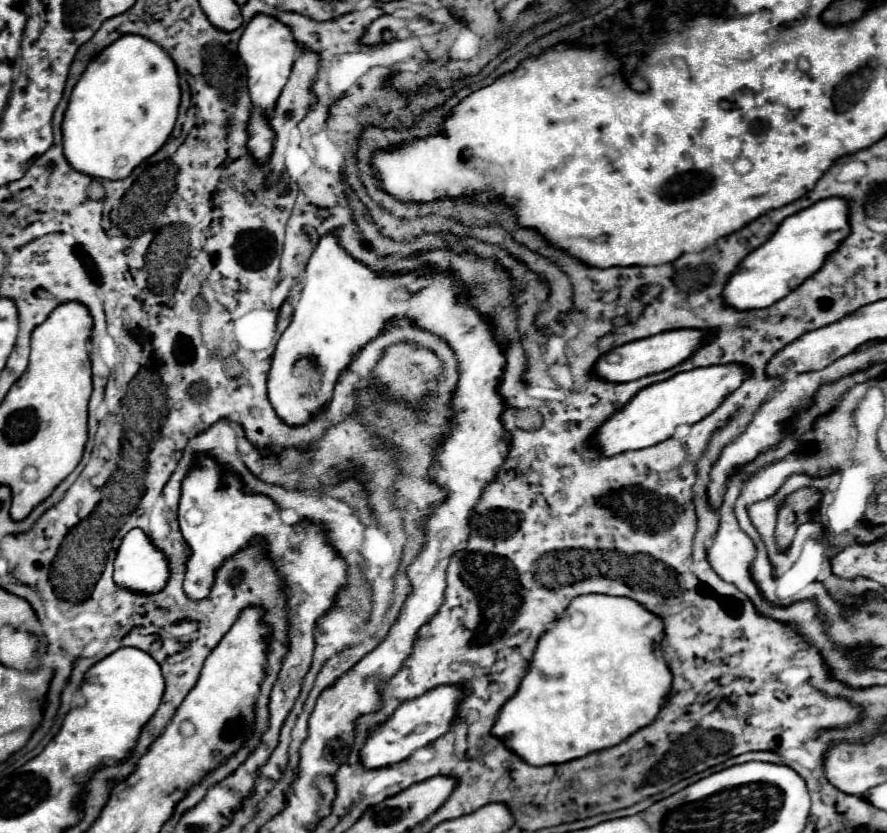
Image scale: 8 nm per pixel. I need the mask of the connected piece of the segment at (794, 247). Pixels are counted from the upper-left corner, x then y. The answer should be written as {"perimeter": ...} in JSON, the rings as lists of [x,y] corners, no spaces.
{"perimeter":[[[822,199],[808,209],[782,221],[778,231],[756,251],[752,251],[724,287],[724,301],[738,311],[770,307],[788,291],[798,289],[810,275],[822,269],[826,255],[838,249],[838,243],[850,235],[846,199]]]}

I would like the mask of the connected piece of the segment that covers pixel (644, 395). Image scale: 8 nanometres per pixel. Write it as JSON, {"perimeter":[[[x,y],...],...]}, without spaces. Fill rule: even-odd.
{"perimeter":[[[738,363],[728,365],[712,365],[702,369],[692,369],[678,373],[666,381],[654,383],[640,393],[634,395],[634,399],[614,413],[596,433],[592,439],[592,445],[602,451],[602,455],[612,457],[630,449],[644,449],[658,445],[666,439],[670,439],[678,425],[694,425],[702,421],[706,415],[714,413],[722,399],[726,399],[732,391],[736,391],[746,379],[750,379],[750,367],[742,367]]]}

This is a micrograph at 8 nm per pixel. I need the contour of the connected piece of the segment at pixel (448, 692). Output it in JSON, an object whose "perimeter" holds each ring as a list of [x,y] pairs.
{"perimeter":[[[442,685],[442,687],[436,687],[428,693],[424,693],[422,697],[416,697],[412,701],[402,703],[394,711],[392,719],[388,723],[380,725],[368,737],[368,741],[360,753],[362,763],[368,769],[380,769],[380,767],[396,765],[396,763],[408,759],[416,749],[426,747],[428,743],[446,735],[446,731],[450,731],[450,719],[454,719],[454,707],[458,707],[458,699],[462,699],[462,691],[458,691],[458,687]]]}

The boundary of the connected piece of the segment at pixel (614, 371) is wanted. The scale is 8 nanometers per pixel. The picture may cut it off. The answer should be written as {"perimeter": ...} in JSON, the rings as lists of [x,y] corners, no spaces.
{"perimeter":[[[678,329],[678,331],[664,331],[646,339],[638,339],[626,345],[620,345],[616,349],[612,349],[610,353],[602,355],[596,365],[594,365],[594,373],[606,381],[614,381],[614,383],[626,383],[632,379],[640,379],[652,373],[662,373],[666,369],[672,369],[680,363],[684,363],[686,359],[690,359],[700,347],[706,345],[706,331],[698,331],[698,329]]]}

